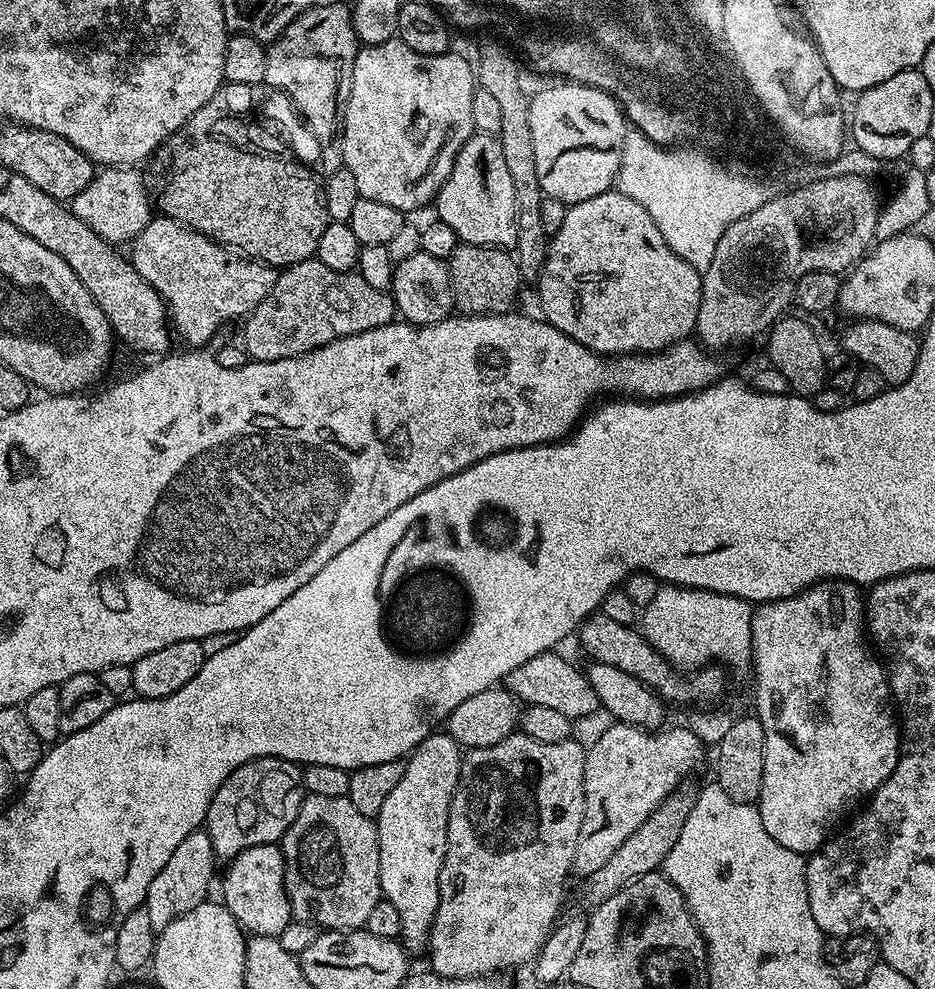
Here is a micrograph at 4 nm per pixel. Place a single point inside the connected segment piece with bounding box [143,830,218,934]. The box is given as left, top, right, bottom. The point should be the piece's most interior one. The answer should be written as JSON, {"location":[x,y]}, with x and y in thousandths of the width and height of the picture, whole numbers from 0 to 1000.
{"location":[196,893]}

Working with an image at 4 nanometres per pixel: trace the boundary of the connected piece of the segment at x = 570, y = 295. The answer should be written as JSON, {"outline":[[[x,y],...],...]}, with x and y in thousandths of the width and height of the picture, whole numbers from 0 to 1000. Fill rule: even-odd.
{"outline":[[[651,192],[635,200],[627,200],[627,204],[607,207],[607,215],[601,224],[601,230],[587,242],[582,272],[575,280],[576,287],[578,307],[582,310],[581,323],[591,328],[597,334],[601,334],[601,338],[605,338],[622,350],[627,350],[632,356],[640,356],[651,362],[668,358],[709,356],[718,348],[726,348],[727,345],[737,343],[744,334],[747,309],[751,305],[753,296],[751,276],[742,269],[738,269],[738,265],[734,265],[728,259],[721,257],[721,253],[717,253],[717,249],[712,249],[712,241],[708,241],[708,233],[704,233],[699,220],[695,220],[695,216],[691,216],[691,212],[687,212],[687,208],[682,208],[682,204],[678,204],[678,200],[674,200],[662,192]]]}

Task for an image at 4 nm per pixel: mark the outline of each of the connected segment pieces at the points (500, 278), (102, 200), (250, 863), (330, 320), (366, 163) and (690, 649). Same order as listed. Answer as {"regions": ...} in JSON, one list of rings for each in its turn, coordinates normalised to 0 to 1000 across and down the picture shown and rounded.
{"regions":[[[[489,246],[487,253],[477,264],[481,277],[481,289],[483,290],[483,306],[493,316],[507,320],[530,320],[534,315],[547,315],[556,295],[558,284],[556,271],[552,267],[551,258],[538,251],[525,251],[524,249],[511,249],[510,247]]],[[[116,168],[108,174],[111,174],[108,178],[107,175],[99,177],[96,188],[92,188],[92,192],[84,194],[75,203],[75,212],[114,247],[133,249],[144,243],[145,238],[163,222],[165,206],[158,203],[154,182],[145,175],[149,173],[144,169]]],[[[298,852],[267,855],[243,871],[240,882],[240,917],[250,924],[262,943],[270,946],[299,947],[314,927],[304,891],[304,859]]],[[[335,261],[308,268],[296,278],[284,301],[262,323],[259,347],[268,365],[299,365],[340,353],[361,341],[416,328],[422,320],[416,294],[401,292],[382,275],[354,273]]],[[[420,38],[407,44],[395,44],[386,48],[379,59],[379,75],[374,83],[374,99],[368,105],[368,132],[363,143],[368,157],[368,169],[379,176],[379,185],[383,187],[386,202],[409,204],[412,208],[421,208],[427,214],[440,216],[444,210],[453,210],[465,203],[471,190],[483,174],[488,157],[492,150],[507,135],[507,95],[511,88],[509,74],[503,61],[491,57],[488,51],[480,51],[467,57],[447,55],[447,51],[439,51],[427,38]]],[[[710,590],[699,609],[687,616],[689,644],[712,664],[718,671],[732,677],[743,677],[770,666],[771,672],[797,670],[804,657],[803,610],[788,603],[768,601],[751,595],[727,595]]]]}

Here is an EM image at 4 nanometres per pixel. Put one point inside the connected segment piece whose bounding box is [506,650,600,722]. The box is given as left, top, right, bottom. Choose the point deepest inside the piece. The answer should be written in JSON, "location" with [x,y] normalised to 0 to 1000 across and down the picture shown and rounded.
{"location":[588,688]}

